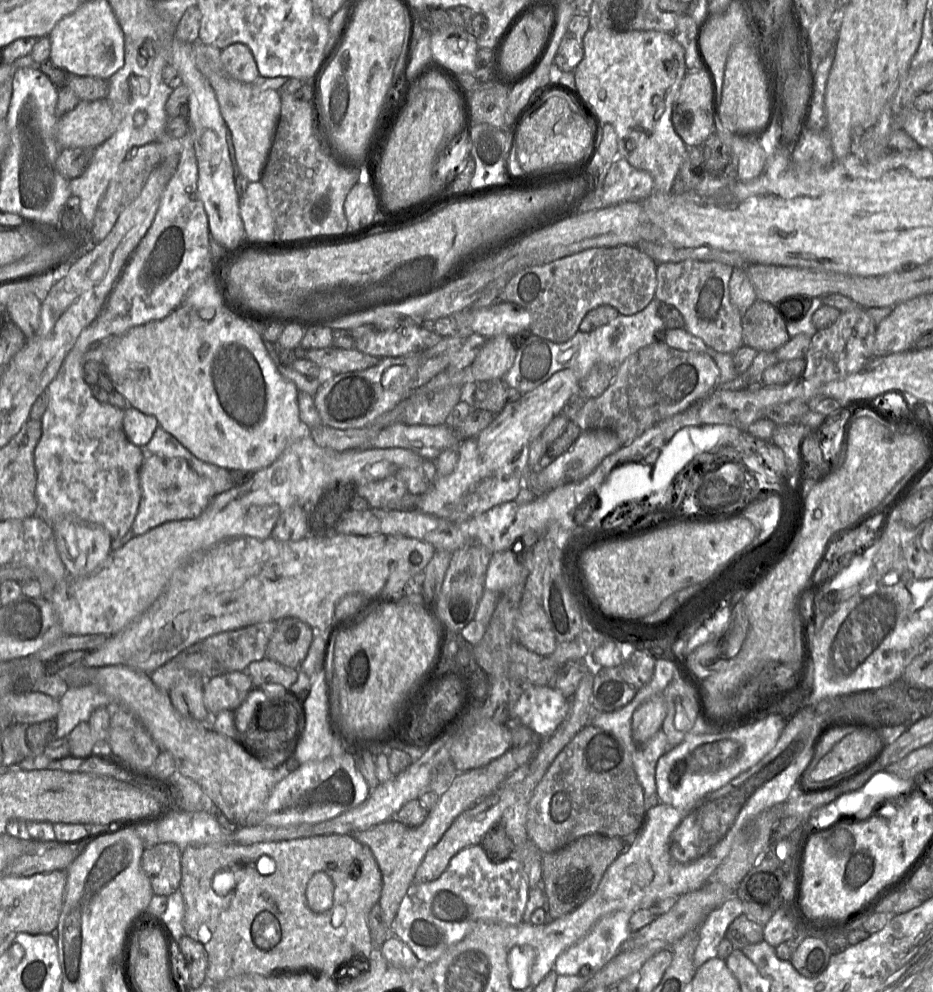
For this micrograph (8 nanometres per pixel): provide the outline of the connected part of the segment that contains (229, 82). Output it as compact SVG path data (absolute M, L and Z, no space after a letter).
M199 40L193 45L195 64L214 89L221 115L231 134L238 168L249 182L261 182L280 118L280 93L235 80L221 62L220 49Z

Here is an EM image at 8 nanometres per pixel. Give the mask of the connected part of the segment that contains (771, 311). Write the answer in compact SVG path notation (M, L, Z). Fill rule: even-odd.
M756 300L741 316L743 345L759 351L776 351L791 337L775 306Z

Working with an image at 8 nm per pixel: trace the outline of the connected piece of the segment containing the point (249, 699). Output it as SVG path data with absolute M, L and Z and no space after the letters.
M255 687L233 713L240 740L256 750L267 768L282 768L295 752L306 725L303 701L290 692L282 698L272 698Z

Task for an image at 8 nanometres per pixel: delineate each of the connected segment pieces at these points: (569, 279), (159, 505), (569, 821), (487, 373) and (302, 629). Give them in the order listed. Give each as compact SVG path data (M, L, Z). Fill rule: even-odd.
M635 246L593 248L555 261L528 267L516 273L499 294L499 302L515 303L531 315L529 333L554 343L570 340L585 316L600 305L613 306L620 314L633 315L643 310L655 297L657 264Z
M153 454L146 456L139 472L141 498L131 527L136 536L169 521L191 520L198 517L216 496L211 482L198 475L180 458Z
M589 723L559 752L535 787L528 804L526 829L540 852L550 853L589 834L621 838L637 833L645 815L646 796L621 741L612 732Z
M498 335L486 340L470 366L470 379L475 382L502 379L516 356L511 337Z
M284 617L276 621L265 658L298 669L307 657L313 639L314 631L307 624L294 617Z

